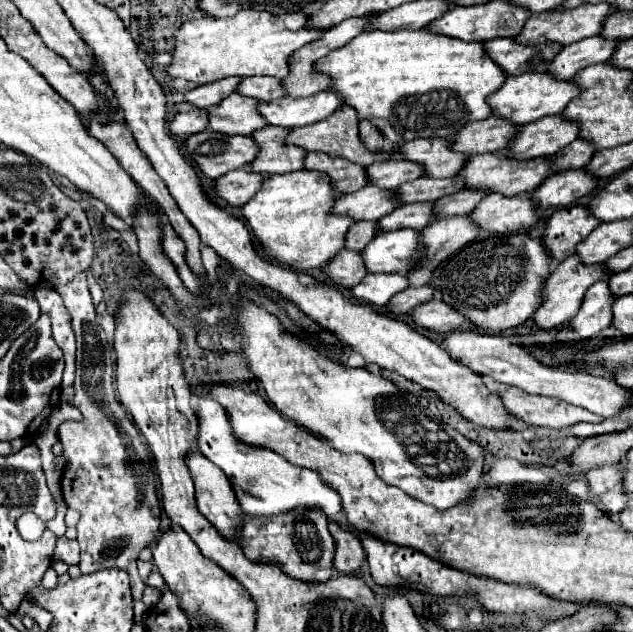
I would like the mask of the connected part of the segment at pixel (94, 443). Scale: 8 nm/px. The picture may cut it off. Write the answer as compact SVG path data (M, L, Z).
M87 271L77 273L69 283L57 285L55 291L63 297L65 307L69 309L73 317L73 329L77 335L77 377L75 377L75 399L73 405L79 407L83 413L83 421L65 421L59 425L59 439L63 443L65 455L69 459L61 487L63 497L71 509L77 509L81 513L81 519L77 523L77 541L81 545L81 561L79 569L83 575L103 569L103 563L109 563L109 567L117 567L125 571L131 577L131 591L133 601L141 601L145 583L137 573L137 557L143 547L149 547L159 533L159 519L161 519L161 505L155 491L155 473L149 455L149 449L139 437L139 431L131 419L131 415L123 409L121 401L117 399L115 387L113 387L113 365L115 355L113 347L107 341L107 335L101 325L97 325L97 313L91 303L89 287L87 287Z

